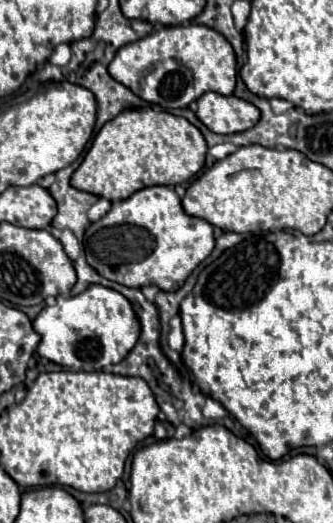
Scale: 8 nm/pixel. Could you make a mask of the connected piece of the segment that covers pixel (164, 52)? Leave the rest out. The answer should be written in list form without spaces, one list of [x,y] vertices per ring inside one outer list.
[[[187,24],[161,28],[129,46],[121,46],[109,64],[109,74],[139,98],[159,104],[165,110],[175,110],[187,108],[209,90],[225,96],[233,94],[237,62],[233,48],[221,34],[217,34],[217,30],[209,30],[201,24]]]

